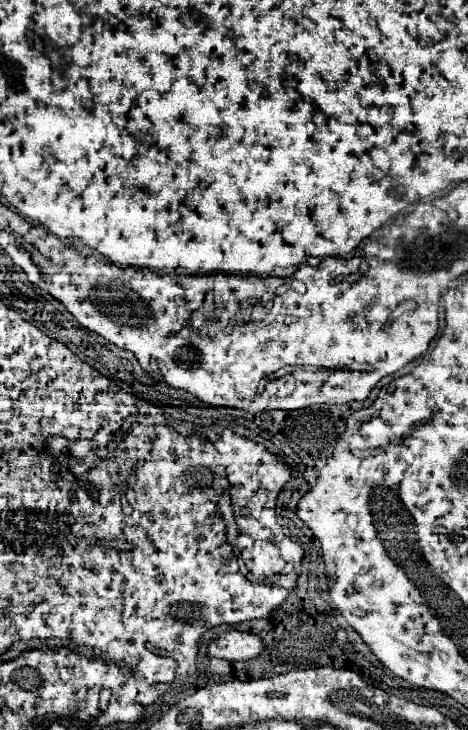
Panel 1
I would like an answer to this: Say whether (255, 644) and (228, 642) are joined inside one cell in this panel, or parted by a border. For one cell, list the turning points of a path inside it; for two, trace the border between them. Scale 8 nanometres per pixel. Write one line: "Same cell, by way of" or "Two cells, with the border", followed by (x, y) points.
Same cell, by way of (244, 642)

